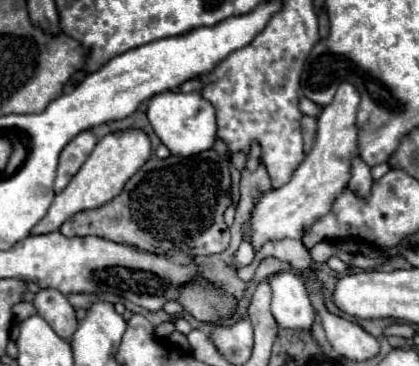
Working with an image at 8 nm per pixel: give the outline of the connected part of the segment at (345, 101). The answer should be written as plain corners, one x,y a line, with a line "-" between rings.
342,83
330,105
318,117
318,133
310,153
306,153
304,161
292,173
292,179
280,187
268,191
256,209
252,211
252,219
244,231
244,237
258,251
262,243
270,239
302,239
302,231
308,229
318,217
330,211
330,205
342,193
350,179
350,161
358,157
356,145
356,111
358,111
360,95
352,83

